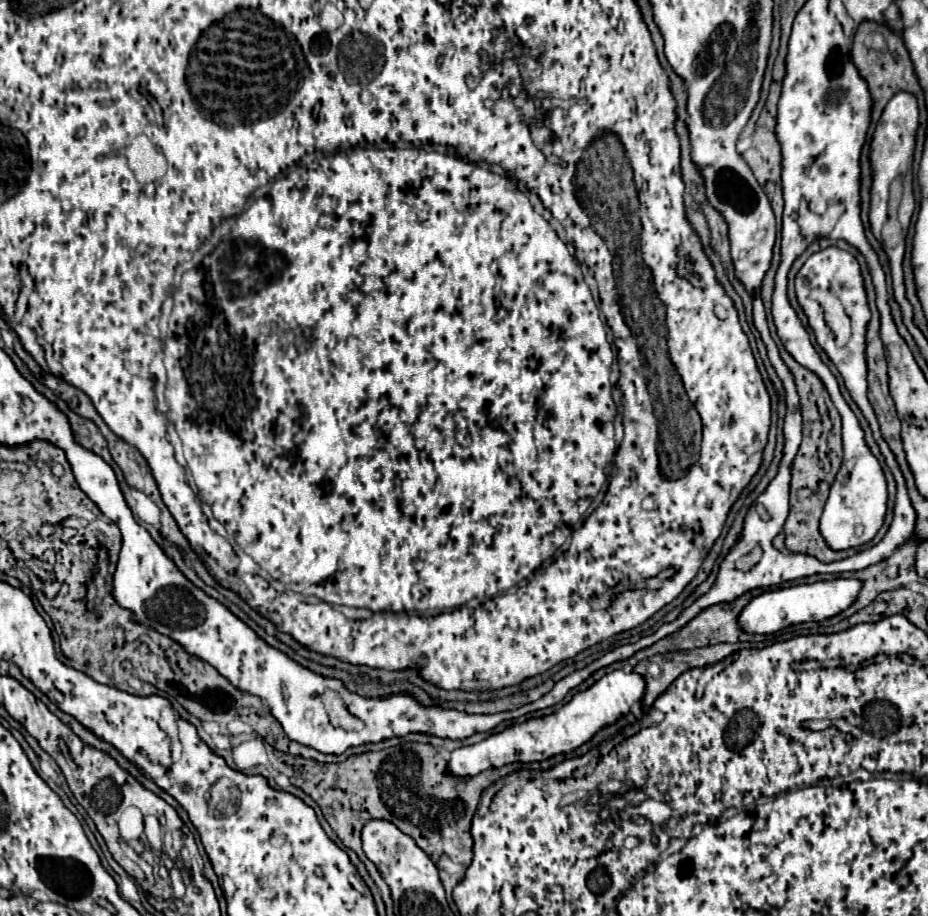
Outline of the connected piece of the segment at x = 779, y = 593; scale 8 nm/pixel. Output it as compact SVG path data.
M826 580L826 582L816 582L816 584L804 584L804 586L790 586L790 588L780 588L774 592L764 592L758 598L754 598L740 614L740 626L746 632L752 634L772 634L778 632L786 626L800 624L800 622L820 622L826 618L832 618L846 610L858 596L860 582L858 580Z

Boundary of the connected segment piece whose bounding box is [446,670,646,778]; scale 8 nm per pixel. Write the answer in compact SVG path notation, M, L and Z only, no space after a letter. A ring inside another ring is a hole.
M614 670L600 678L594 686L590 686L584 692L578 692L570 702L566 702L558 712L544 716L544 718L532 718L524 724L514 724L506 728L504 732L492 734L480 744L458 748L450 754L446 774L454 778L464 776L478 776L480 772L488 768L502 768L514 762L542 762L556 754L568 754L592 740L592 736L602 730L604 726L614 724L620 716L626 716L632 708L632 704L642 702L646 694L646 680L644 676L636 672L624 672Z

